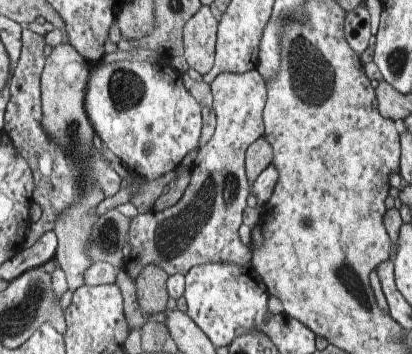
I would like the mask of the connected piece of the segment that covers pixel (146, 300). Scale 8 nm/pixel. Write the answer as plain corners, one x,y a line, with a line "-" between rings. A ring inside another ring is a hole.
148,265
136,278
136,293
139,297
140,307
146,315
164,313
167,309
169,293
167,279
169,276
164,269
156,265

